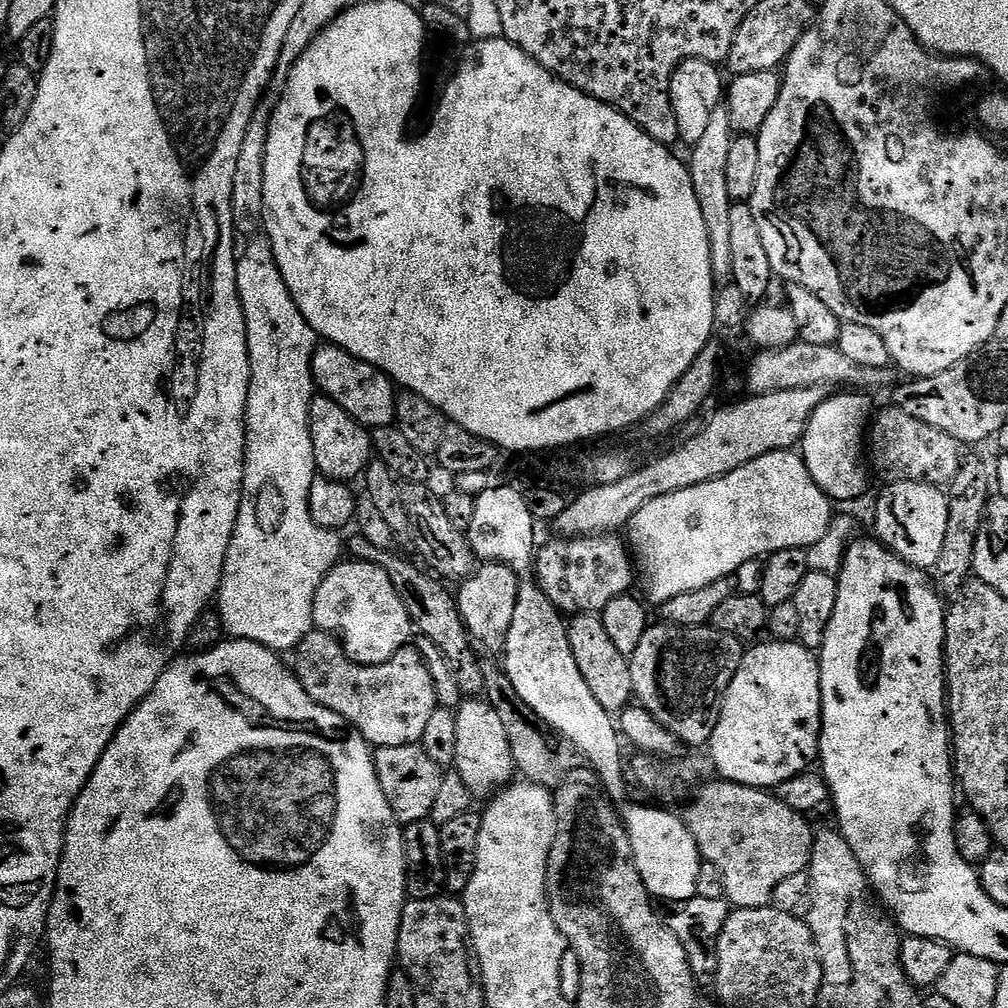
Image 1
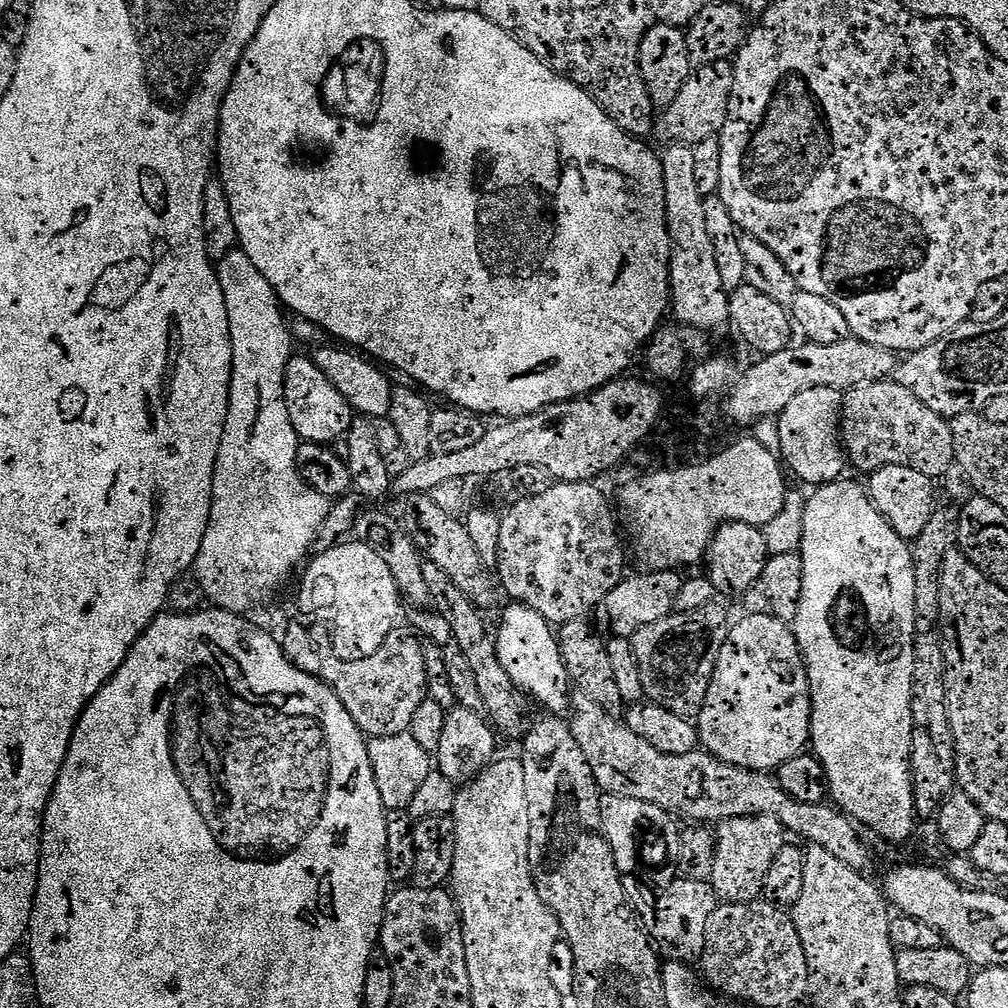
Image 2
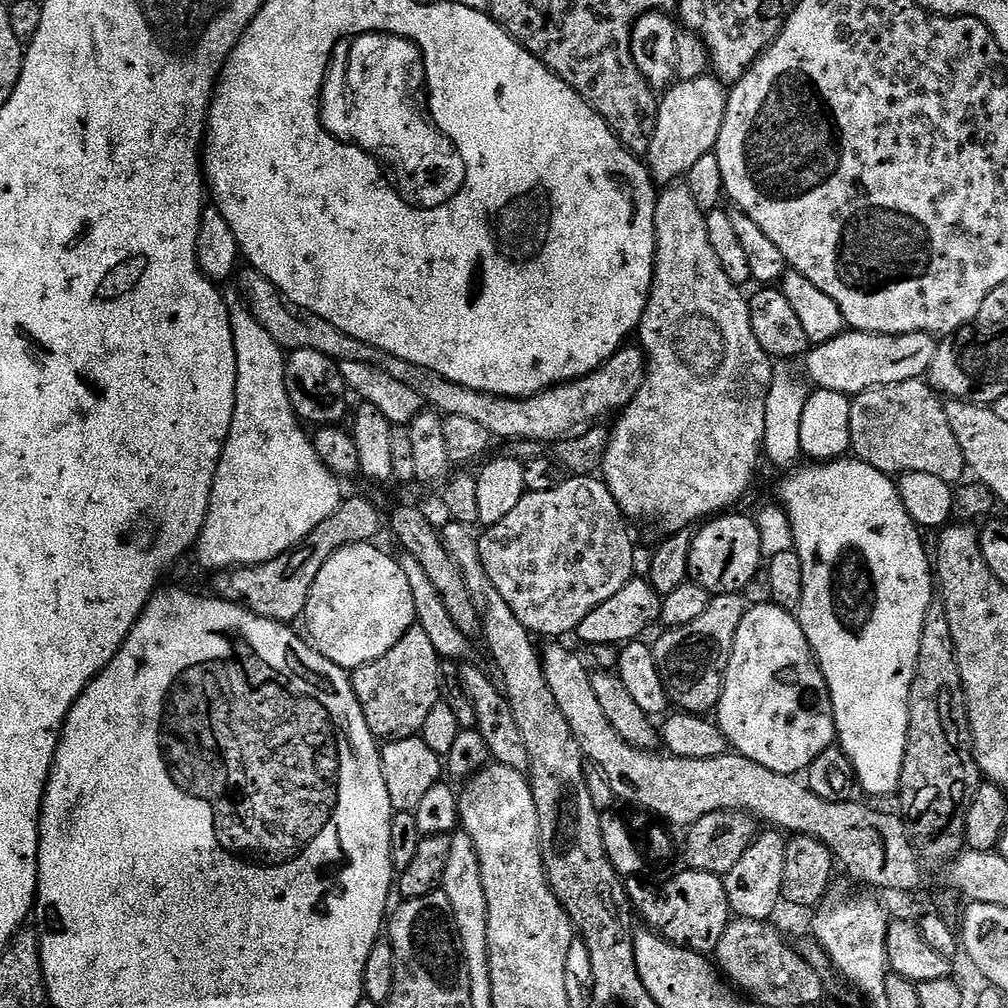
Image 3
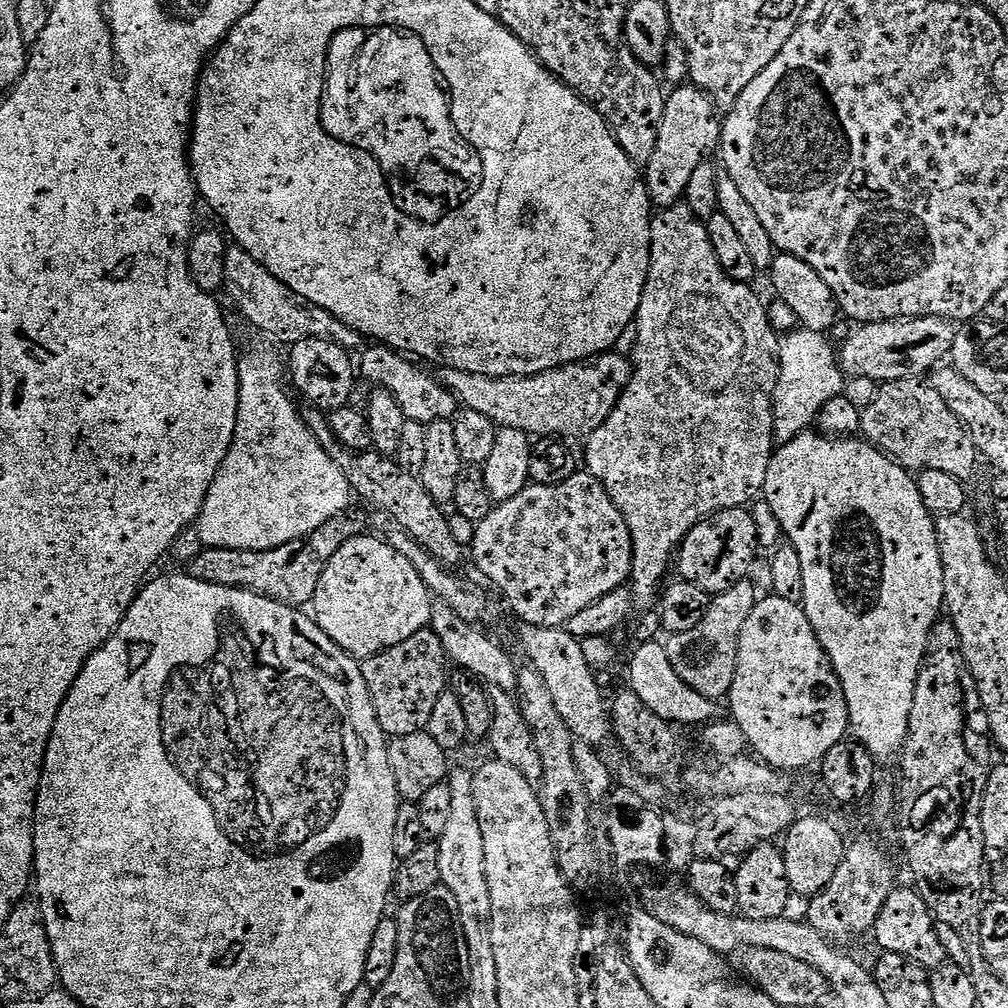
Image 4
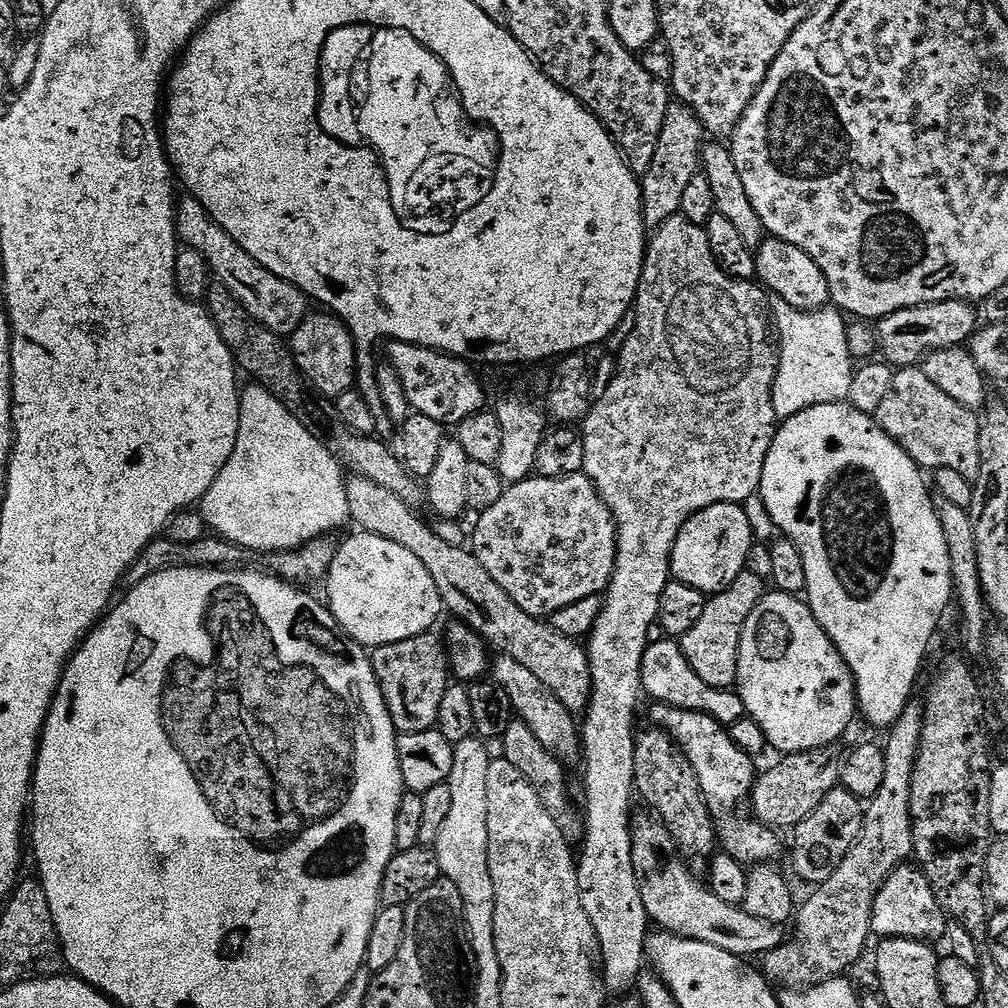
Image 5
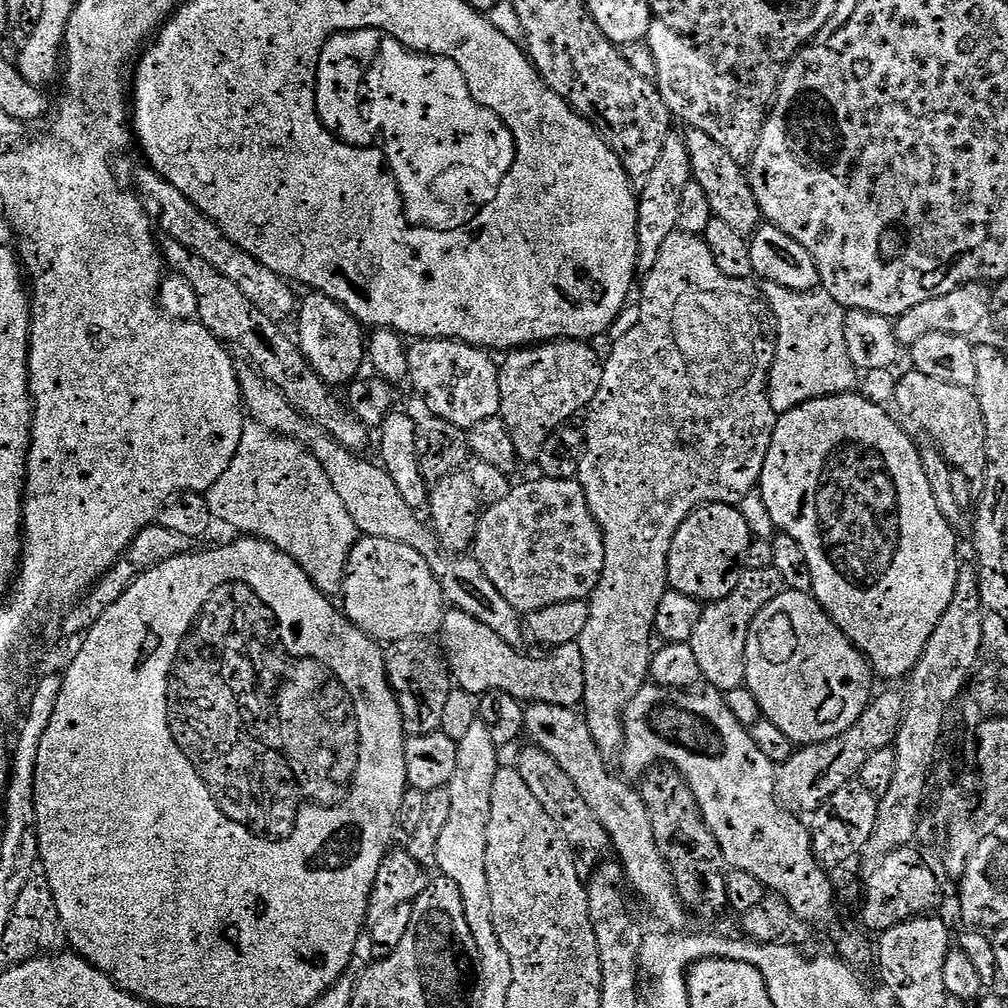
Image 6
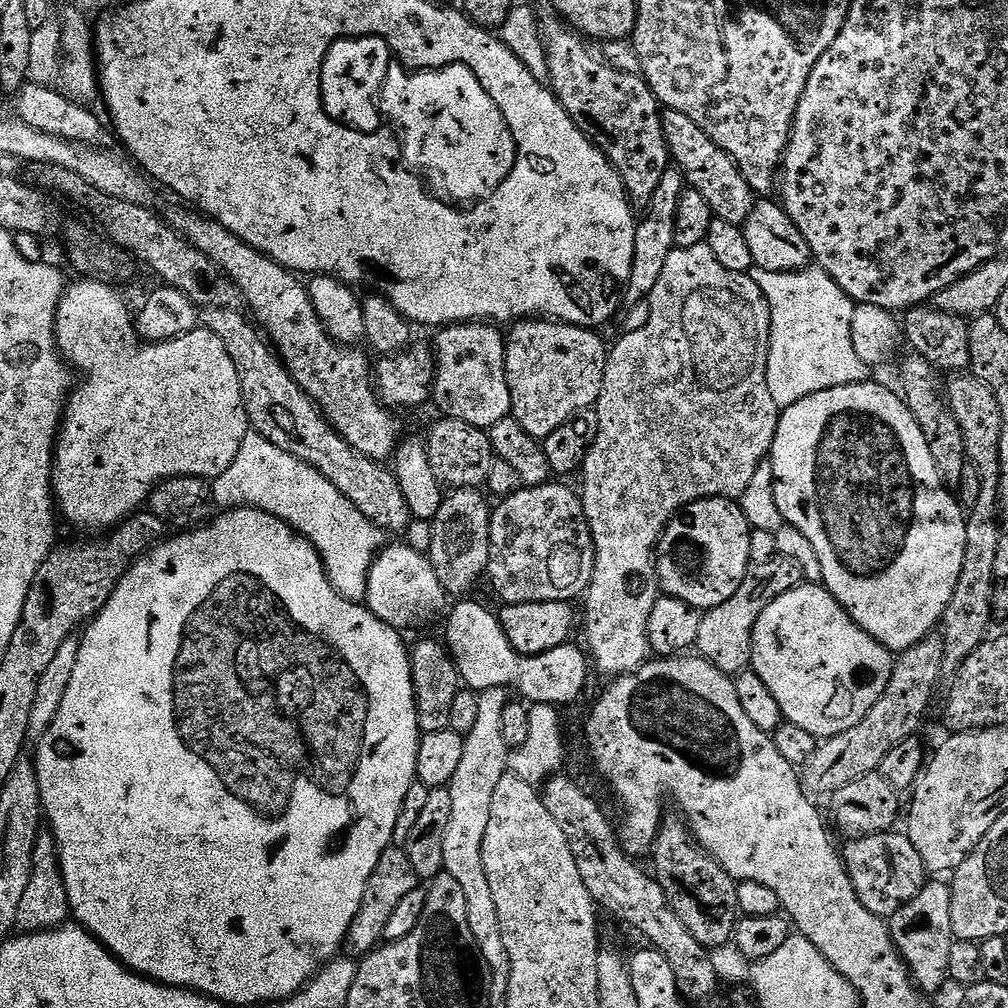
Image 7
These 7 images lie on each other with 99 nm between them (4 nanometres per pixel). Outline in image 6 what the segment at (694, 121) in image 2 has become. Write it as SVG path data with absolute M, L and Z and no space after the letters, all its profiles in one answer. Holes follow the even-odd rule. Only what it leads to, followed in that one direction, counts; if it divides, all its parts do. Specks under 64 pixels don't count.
M670 134L663 143L661 157L652 164L651 172L641 183L638 192L638 255L637 267L642 270L650 269L657 261L658 253L666 242L669 234L677 231L680 202L686 185L692 180L689 151L686 150L681 135Z

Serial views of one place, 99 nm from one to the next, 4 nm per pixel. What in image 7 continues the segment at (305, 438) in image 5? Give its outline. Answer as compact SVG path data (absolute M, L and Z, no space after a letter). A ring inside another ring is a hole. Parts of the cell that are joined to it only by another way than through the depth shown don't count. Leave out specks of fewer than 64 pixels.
M250 430L244 435L242 446L238 446L238 458L211 481L211 486L213 501L221 509L257 508L286 522L316 547L325 574L344 600L365 599L368 572L385 547L386 533L370 522L325 476L318 474L318 470Z

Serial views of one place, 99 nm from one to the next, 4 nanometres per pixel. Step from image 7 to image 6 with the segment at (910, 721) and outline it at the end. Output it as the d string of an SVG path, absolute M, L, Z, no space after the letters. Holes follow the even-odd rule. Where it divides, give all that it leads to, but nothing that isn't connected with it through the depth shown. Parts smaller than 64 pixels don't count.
M884 692L873 695L868 709L838 738L821 744L810 744L792 753L776 773L776 799L780 806L793 814L813 814L821 803L840 786L859 777L866 760L883 747L893 747L904 717L905 693Z

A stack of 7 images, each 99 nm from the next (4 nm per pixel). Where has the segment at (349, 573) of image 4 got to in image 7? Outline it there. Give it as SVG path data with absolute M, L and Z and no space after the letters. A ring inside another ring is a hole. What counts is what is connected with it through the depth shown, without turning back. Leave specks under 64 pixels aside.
M402 543L387 545L376 556L368 572L366 606L379 620L392 628L416 628L434 621L445 613L448 593L440 584L427 555L420 553L411 545Z

